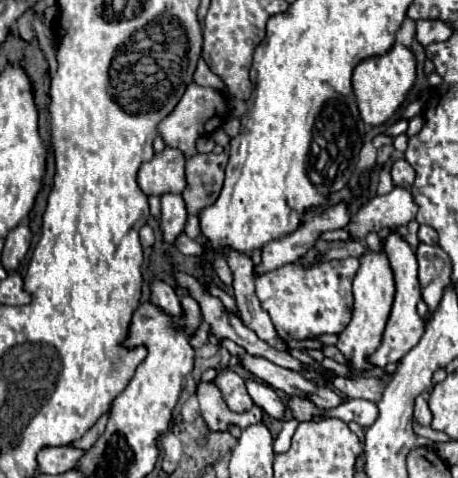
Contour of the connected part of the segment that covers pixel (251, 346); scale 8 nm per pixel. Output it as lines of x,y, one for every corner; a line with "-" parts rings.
177,271
175,275
175,281
179,283
179,285
183,285
183,287
187,287
189,289
189,293
201,303
201,313
205,315
205,323
209,325
209,329
211,329
211,335
217,339
217,341
221,341
221,339
229,339
229,341
233,341
233,343
237,343
239,347
243,347
249,355
253,355
253,357
263,357
263,359
267,359
267,361
271,361
271,363
275,363
275,365
279,365
279,367
285,367
285,369
291,369
291,371
303,371
303,363
301,361
297,361
295,357
291,357
287,351
279,351
279,349
275,349
275,347
271,347
269,343
265,343
265,341
261,341
249,327
245,327
243,325
243,321
237,317
237,315
233,315
233,313
229,313
227,309
225,309
225,305
217,299
217,297
213,297
213,295
209,295
203,287
201,287
201,283
193,277
193,275
187,275
187,273
181,273
181,271

